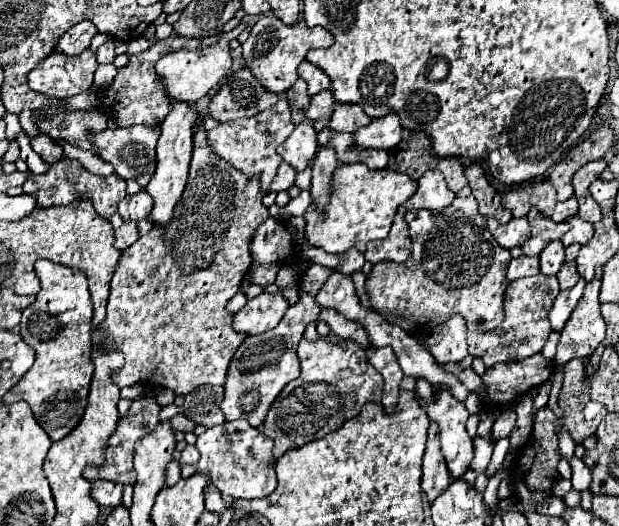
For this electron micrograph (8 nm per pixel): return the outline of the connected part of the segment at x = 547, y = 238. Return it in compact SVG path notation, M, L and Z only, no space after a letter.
M536 208L528 212L528 222L532 226L532 236L522 246L524 256L540 256L540 252L546 248L546 244L550 244L554 240L560 240L570 230L568 222L556 224L552 220L546 220L546 218L540 216L540 212Z

